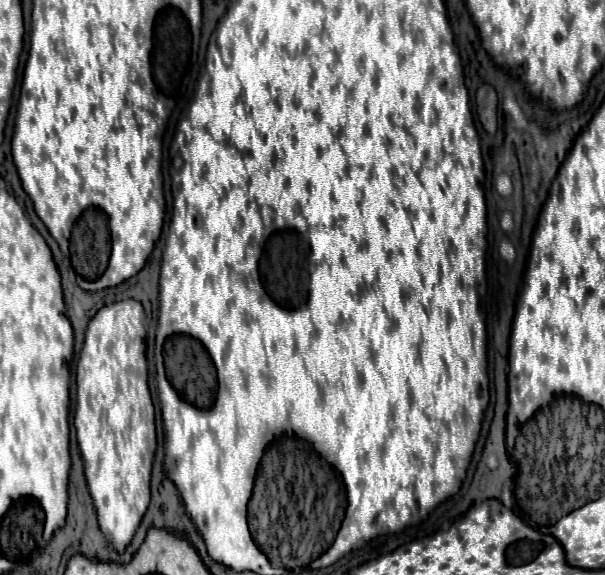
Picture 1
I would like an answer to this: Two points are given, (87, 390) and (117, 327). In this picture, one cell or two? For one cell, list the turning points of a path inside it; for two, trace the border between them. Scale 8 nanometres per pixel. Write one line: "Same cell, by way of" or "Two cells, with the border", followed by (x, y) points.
Same cell, by way of (94, 370)

